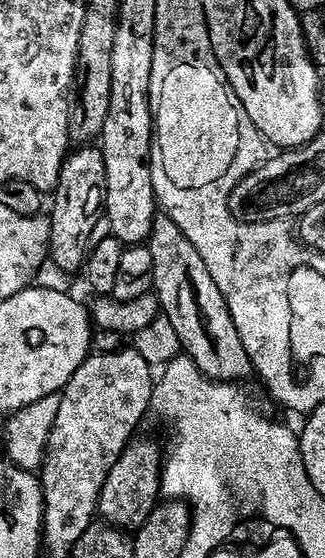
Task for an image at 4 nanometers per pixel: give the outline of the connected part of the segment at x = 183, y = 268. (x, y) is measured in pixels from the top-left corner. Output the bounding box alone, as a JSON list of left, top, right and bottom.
[148,214,252,381]

